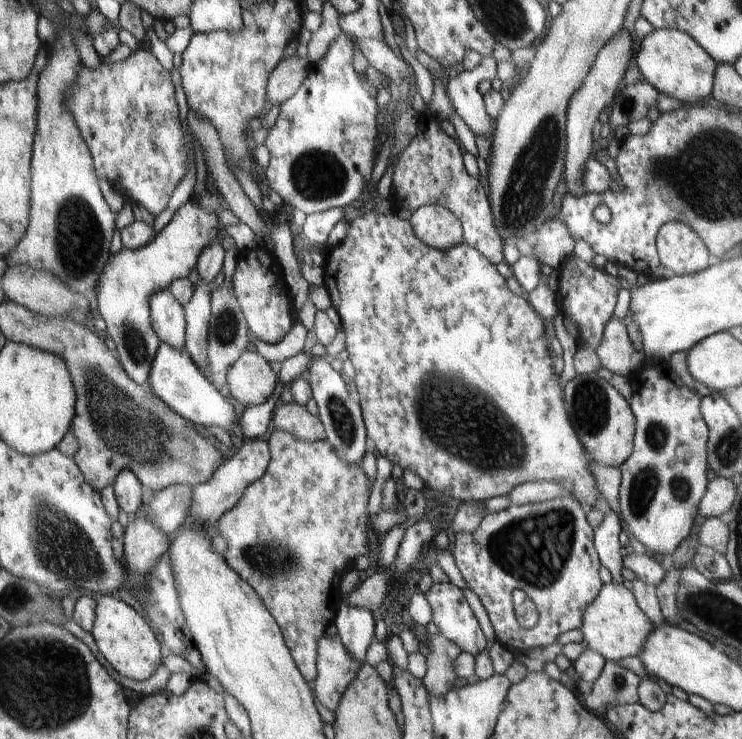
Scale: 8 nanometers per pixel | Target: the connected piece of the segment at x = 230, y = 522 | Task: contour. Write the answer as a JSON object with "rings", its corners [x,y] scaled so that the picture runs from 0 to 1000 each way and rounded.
{"rings":[[[369,582],[360,601],[365,613],[365,625],[358,640],[349,650],[341,651],[330,659],[326,673],[321,681],[309,693],[305,693],[292,708],[296,725],[305,732],[307,744],[302,751],[305,763],[309,769],[321,777],[353,812],[364,832],[369,836],[372,844],[380,855],[383,870],[395,889],[396,897],[410,919],[415,924],[420,924],[427,917],[427,884],[426,871],[435,861],[441,850],[449,843],[453,828],[461,823],[458,819],[458,788],[464,773],[489,765],[491,754],[497,747],[496,728],[493,723],[500,717],[497,704],[499,698],[495,693],[496,677],[499,674],[500,655],[493,647],[487,631],[470,631],[462,628],[450,613],[441,597],[411,598],[395,593],[391,587],[380,585],[380,582]]]}

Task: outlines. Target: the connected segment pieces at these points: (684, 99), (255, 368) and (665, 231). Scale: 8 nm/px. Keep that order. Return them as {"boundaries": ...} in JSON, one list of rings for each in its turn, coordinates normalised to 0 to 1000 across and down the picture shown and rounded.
{"boundaries":[[[[881,39],[881,42],[865,54],[864,68],[854,76],[865,103],[887,126],[899,127],[920,141],[938,141],[961,130],[962,106],[966,87],[962,78],[945,65],[938,54],[927,46],[912,39]]],[[[330,475],[307,501],[303,532],[332,551],[350,548],[369,533],[375,510],[349,478]]],[[[919,300],[895,303],[887,314],[883,333],[888,355],[912,373],[943,369],[972,355],[951,337],[939,317]]]]}

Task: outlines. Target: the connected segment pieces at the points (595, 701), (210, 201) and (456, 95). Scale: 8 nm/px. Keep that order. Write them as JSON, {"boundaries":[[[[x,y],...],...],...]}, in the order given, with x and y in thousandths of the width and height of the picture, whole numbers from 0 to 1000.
{"boundaries":[[[[817,893],[817,900],[809,916],[801,923],[798,936],[787,942],[786,955],[806,966],[815,963],[815,955],[822,951],[860,951],[860,931],[864,919],[838,903],[834,897]]],[[[282,238],[279,241],[280,252],[283,254],[283,260],[275,265],[271,271],[270,276],[261,275],[261,265],[259,265],[259,271],[253,273],[249,279],[245,279],[237,288],[235,295],[218,309],[218,313],[209,319],[209,322],[197,333],[189,337],[170,337],[168,334],[159,341],[159,344],[151,345],[150,349],[144,353],[143,361],[139,364],[137,372],[133,375],[132,388],[129,390],[127,398],[123,401],[125,414],[128,417],[128,422],[132,428],[137,429],[140,434],[143,434],[143,442],[146,452],[148,452],[148,456],[154,463],[156,464],[156,479],[158,484],[162,490],[162,494],[166,497],[166,501],[170,503],[170,507],[182,518],[186,520],[190,525],[194,525],[197,530],[204,529],[204,521],[201,517],[202,503],[213,475],[213,471],[217,468],[217,461],[213,459],[212,451],[208,445],[205,445],[204,438],[204,417],[202,417],[202,406],[204,402],[212,395],[218,391],[228,391],[229,384],[233,379],[241,378],[241,376],[252,376],[256,368],[259,368],[259,364],[261,360],[264,360],[265,353],[268,352],[270,344],[276,338],[278,333],[282,333],[284,329],[284,325],[291,321],[292,314],[296,309],[294,306],[298,306],[295,299],[292,298],[292,292],[288,287],[288,284],[292,280],[303,281],[305,273],[296,273],[291,265],[290,260],[292,260],[287,250],[282,246]]],[[[658,74],[639,95],[605,106],[604,130],[613,152],[640,185],[660,188],[663,181],[667,181],[668,162],[655,150],[651,130],[643,118],[647,110],[652,107],[663,110],[670,100],[670,84],[663,74]]]]}

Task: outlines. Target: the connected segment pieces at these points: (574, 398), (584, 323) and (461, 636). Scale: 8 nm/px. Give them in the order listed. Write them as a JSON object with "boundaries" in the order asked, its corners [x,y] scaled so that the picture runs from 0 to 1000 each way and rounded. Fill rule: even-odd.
{"boundaries":[[[[802,499],[787,507],[778,506],[760,522],[759,547],[768,575],[795,622],[817,632],[836,632],[846,622],[853,609],[856,564],[846,544],[815,512],[809,512]]],[[[772,344],[753,364],[753,390],[749,396],[755,421],[764,426],[779,447],[783,468],[802,474],[811,461],[817,438],[826,428],[837,384],[830,375],[796,356],[782,352]]],[[[606,788],[584,789],[582,796],[570,804],[582,825],[582,840],[593,853],[593,859],[598,861],[605,869],[609,869],[621,884],[633,886],[647,886],[652,884],[658,874],[650,850],[636,823],[631,819],[625,804],[617,793]]]]}

